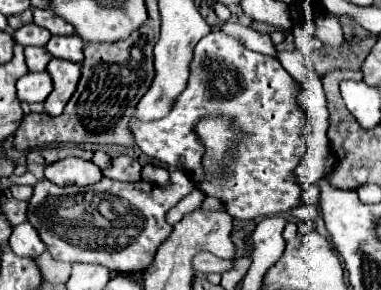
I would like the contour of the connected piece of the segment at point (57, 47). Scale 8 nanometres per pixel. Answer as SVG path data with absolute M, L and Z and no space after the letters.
M61 35L61 37L51 37L47 43L47 51L53 53L53 57L67 59L73 63L83 61L83 39L79 35Z

